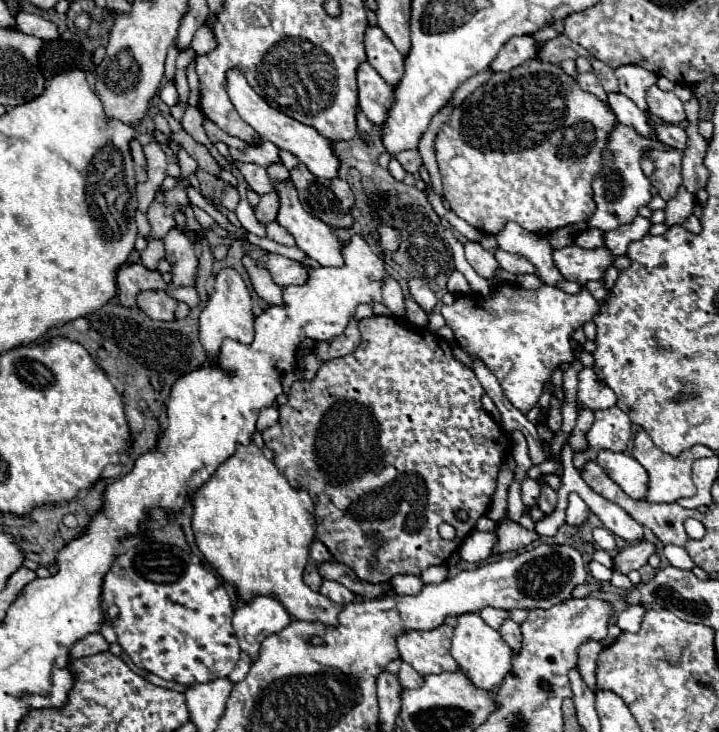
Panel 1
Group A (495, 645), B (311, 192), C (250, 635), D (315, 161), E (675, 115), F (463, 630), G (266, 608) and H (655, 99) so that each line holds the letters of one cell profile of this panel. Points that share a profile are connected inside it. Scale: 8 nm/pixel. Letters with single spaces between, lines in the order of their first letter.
A F
B
C G
D
E H

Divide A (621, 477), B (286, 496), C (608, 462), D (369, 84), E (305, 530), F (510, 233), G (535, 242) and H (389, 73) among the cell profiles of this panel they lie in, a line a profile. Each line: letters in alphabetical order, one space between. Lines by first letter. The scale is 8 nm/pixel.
A C
B E
D
F G
H

